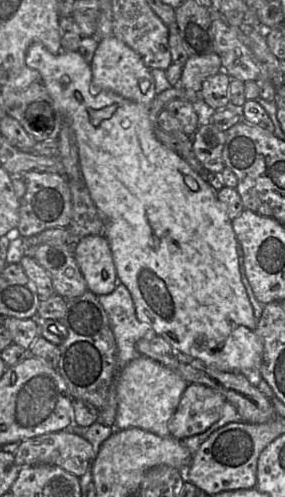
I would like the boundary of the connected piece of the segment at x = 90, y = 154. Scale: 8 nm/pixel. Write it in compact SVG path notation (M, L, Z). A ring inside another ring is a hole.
M33 42L28 47L25 63L27 67L37 70L40 73L41 82L52 98L56 108L62 114L63 121L68 122L75 133L82 180L87 186L90 196L104 221L104 234L112 252L118 280L126 286L131 294L137 319L142 323L149 324L153 331L168 342L173 348L187 356L202 361L209 367L226 372L259 374L263 362L263 344L257 333L257 321L254 317L253 307L241 281L236 236L227 209L225 205L217 199L217 191L205 180L204 175L195 172L181 156L162 144L154 134L158 115L169 101L182 99L192 102L200 97L199 93L192 90L186 91L180 86L174 86L160 94L156 94L149 105L142 105L125 99L110 90L100 90L96 95L92 95L91 65L85 61L81 54L78 51L61 51L60 54L53 55L39 42Z

